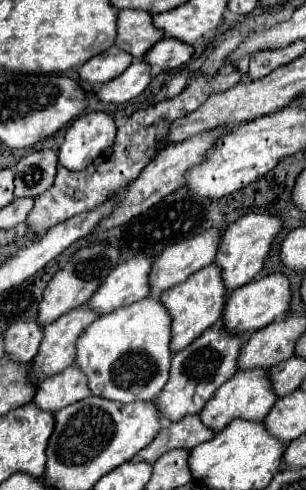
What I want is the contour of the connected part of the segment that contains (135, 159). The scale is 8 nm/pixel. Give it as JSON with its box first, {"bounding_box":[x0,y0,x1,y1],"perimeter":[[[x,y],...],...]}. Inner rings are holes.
{"bounding_box":[26,71,244,237],"perimeter":[[[226,71],[224,75],[216,73],[214,77],[194,77],[194,81],[176,99],[168,99],[146,111],[132,113],[130,119],[126,121],[126,125],[118,127],[112,151],[100,155],[84,171],[68,171],[64,167],[58,167],[54,185],[36,199],[34,209],[28,215],[26,227],[30,231],[34,231],[34,235],[40,237],[50,227],[54,227],[78,213],[84,213],[84,211],[90,211],[90,209],[102,205],[112,193],[120,191],[132,179],[136,179],[140,175],[140,171],[158,155],[158,151],[166,147],[166,133],[174,119],[192,113],[196,107],[200,107],[206,101],[206,95],[226,91],[226,89],[238,85],[240,79],[244,79],[244,75],[240,71]]]}

